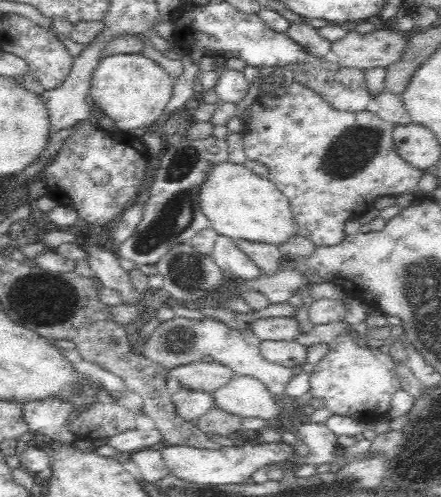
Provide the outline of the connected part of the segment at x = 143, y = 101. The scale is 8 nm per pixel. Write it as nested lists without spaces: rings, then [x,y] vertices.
[[[138,53],[108,56],[99,60],[88,88],[88,100],[116,130],[129,133],[134,128],[144,128],[167,111],[175,80],[156,62]]]

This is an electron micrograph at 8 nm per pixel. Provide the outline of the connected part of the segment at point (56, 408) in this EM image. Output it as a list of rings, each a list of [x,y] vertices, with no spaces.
[[[56,398],[23,404],[24,423],[29,433],[49,436],[58,443],[71,445],[75,442],[69,430],[73,416],[73,407]]]

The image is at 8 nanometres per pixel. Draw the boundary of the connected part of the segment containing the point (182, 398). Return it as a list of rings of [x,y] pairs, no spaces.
[[[179,386],[171,396],[176,413],[186,421],[197,421],[215,407],[214,394]]]

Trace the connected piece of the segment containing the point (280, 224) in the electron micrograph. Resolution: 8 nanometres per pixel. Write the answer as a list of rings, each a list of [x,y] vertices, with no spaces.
[[[229,160],[210,164],[198,190],[198,201],[209,227],[220,236],[279,245],[296,234],[291,206],[284,193],[267,176],[258,176],[243,164]]]

